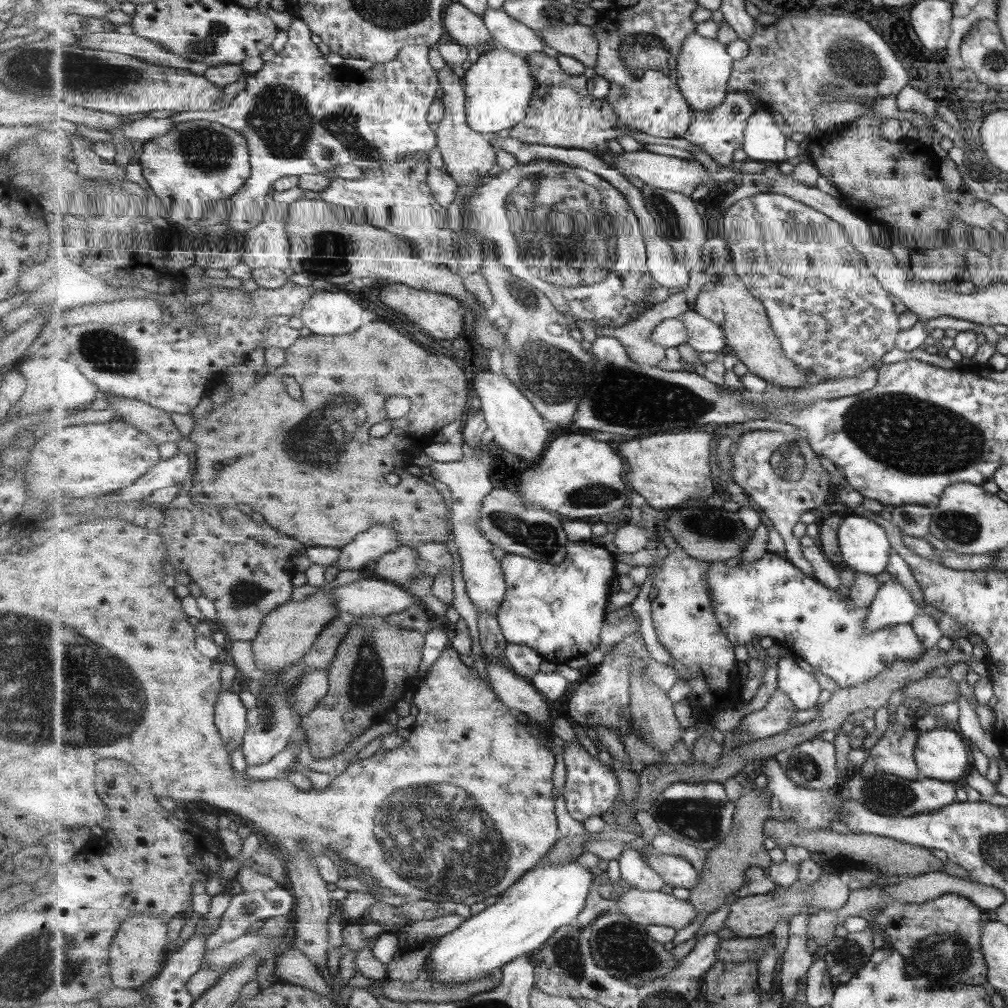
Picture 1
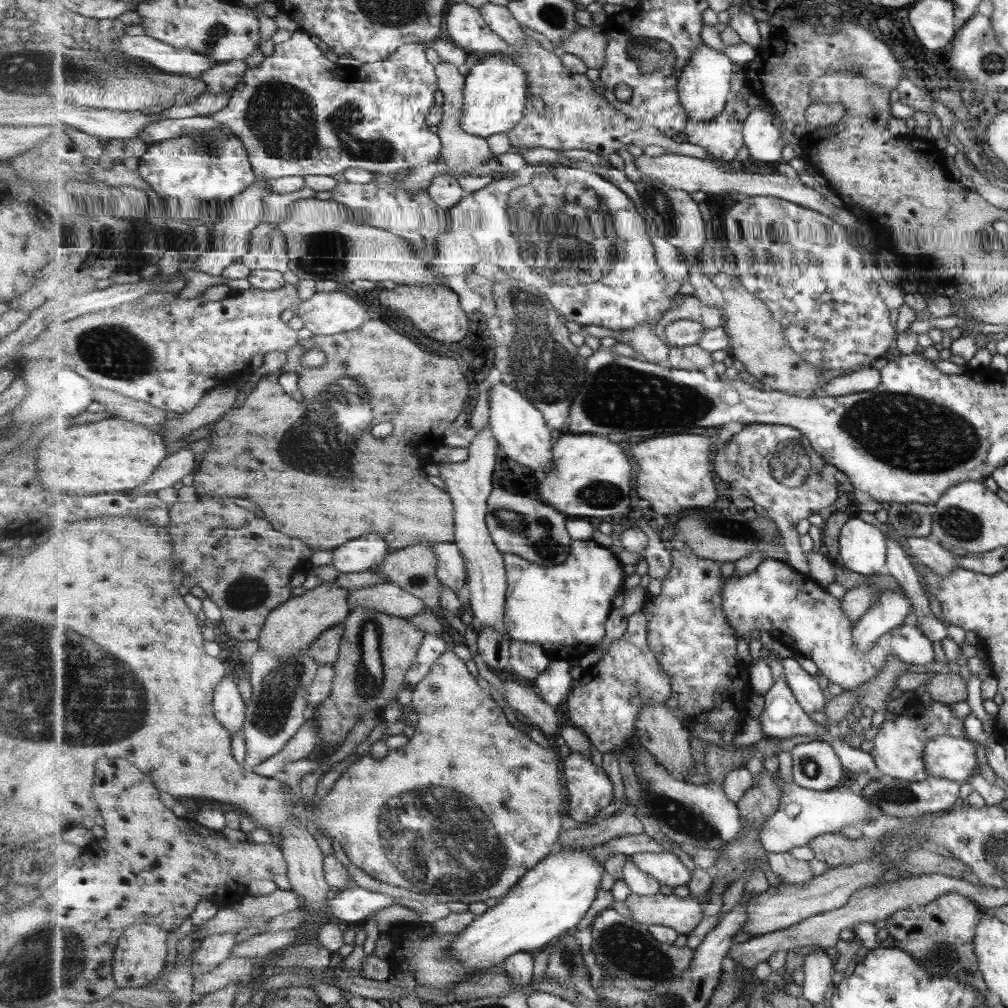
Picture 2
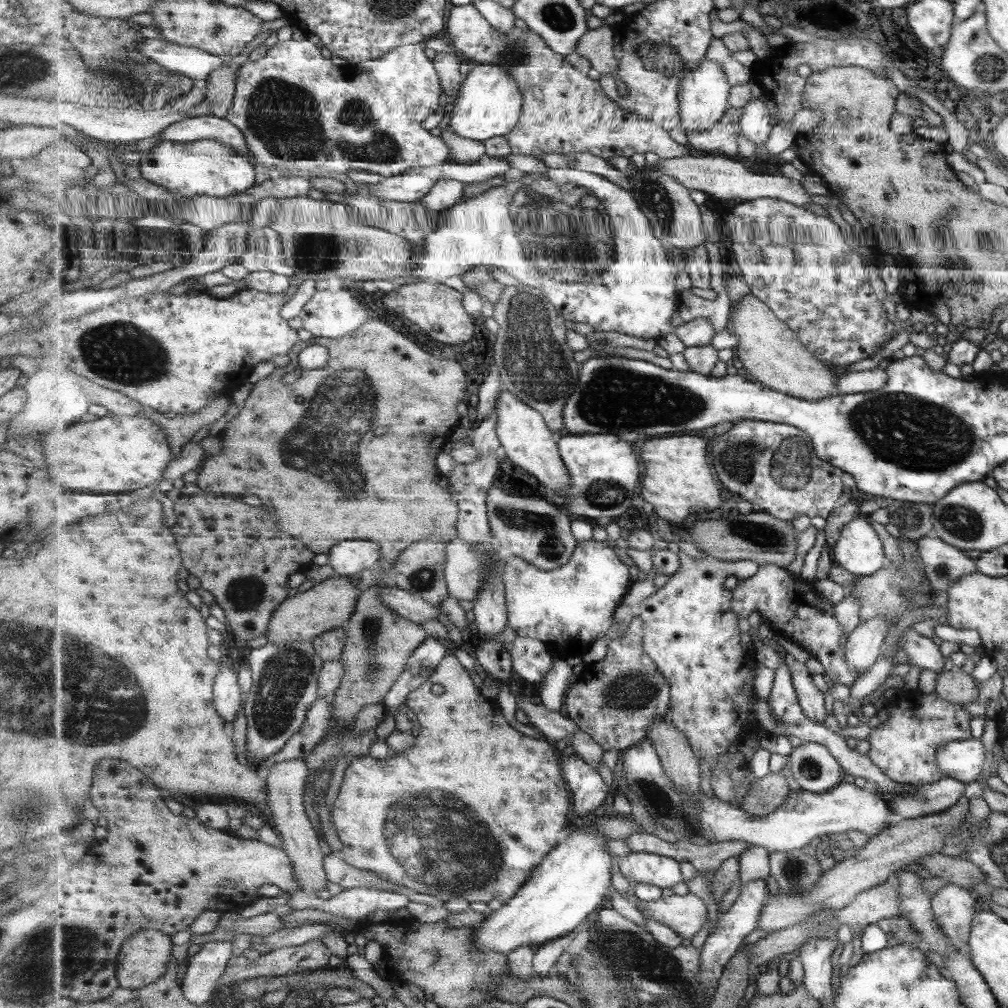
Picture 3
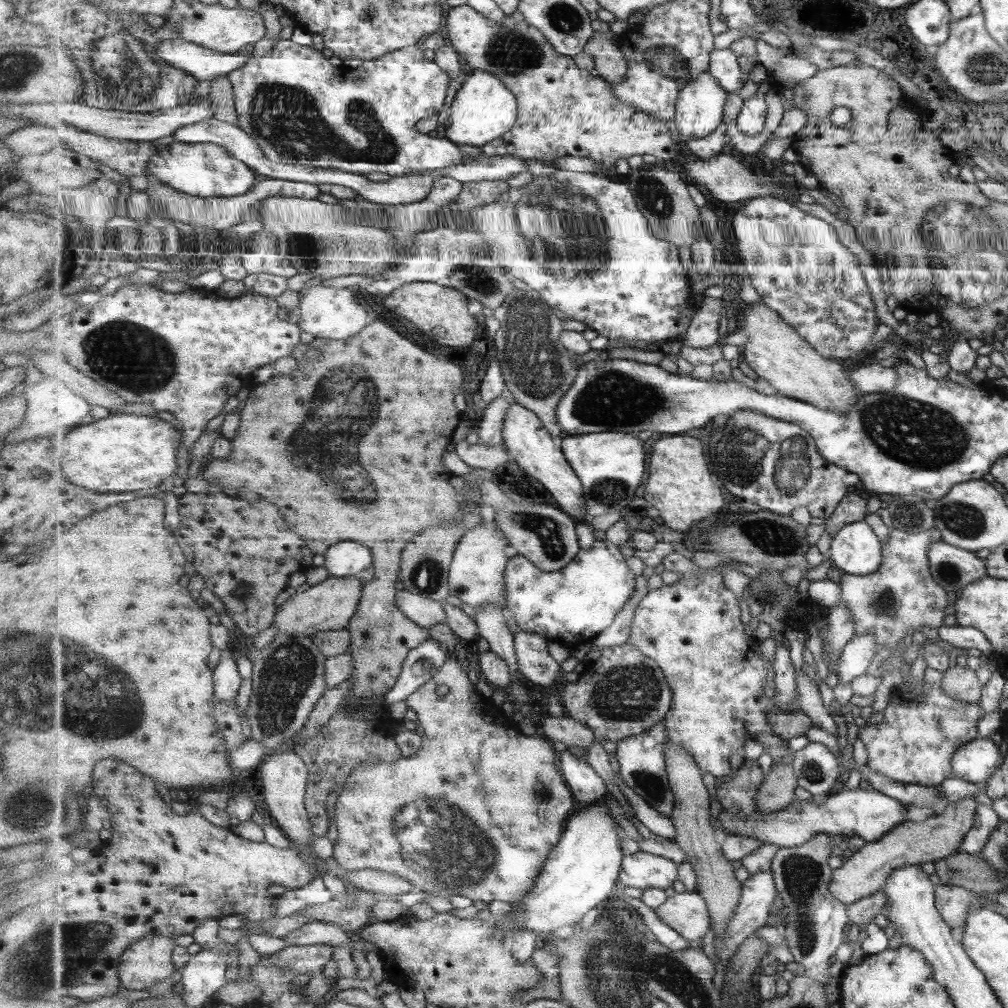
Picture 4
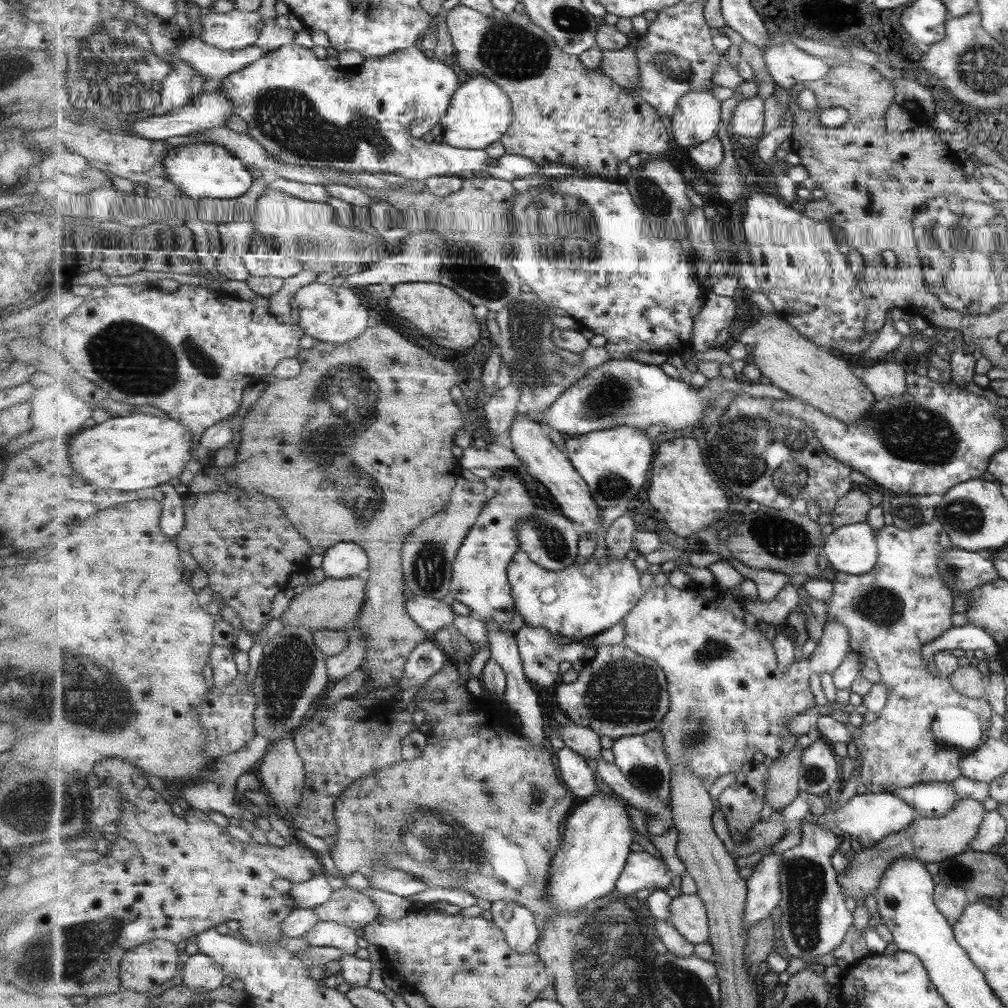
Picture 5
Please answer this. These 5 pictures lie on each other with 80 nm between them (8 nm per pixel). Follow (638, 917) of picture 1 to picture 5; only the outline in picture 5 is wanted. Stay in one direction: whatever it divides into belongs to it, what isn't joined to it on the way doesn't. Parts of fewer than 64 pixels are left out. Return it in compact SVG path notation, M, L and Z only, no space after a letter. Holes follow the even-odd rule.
M683 894L672 900L669 906L668 921L689 942L693 944L707 943L710 939L710 920L705 901L697 894Z

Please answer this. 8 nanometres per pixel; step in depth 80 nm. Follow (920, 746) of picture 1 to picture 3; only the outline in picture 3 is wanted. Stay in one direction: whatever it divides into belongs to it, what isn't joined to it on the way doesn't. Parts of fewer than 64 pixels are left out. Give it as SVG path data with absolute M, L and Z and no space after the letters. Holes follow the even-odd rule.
M969 738L965 740L954 740L937 748L935 764L937 769L945 778L954 778L957 782L973 782L979 776L984 762L984 750L979 739Z

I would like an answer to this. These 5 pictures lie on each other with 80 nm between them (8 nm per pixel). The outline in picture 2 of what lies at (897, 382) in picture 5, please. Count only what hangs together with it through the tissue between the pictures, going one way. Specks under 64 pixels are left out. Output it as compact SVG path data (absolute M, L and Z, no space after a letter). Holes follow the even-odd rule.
M878 366L863 367L851 373L839 375L828 382L825 381L822 389L815 396L847 396L848 394L867 392L873 390L879 381Z

